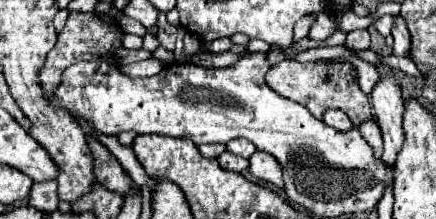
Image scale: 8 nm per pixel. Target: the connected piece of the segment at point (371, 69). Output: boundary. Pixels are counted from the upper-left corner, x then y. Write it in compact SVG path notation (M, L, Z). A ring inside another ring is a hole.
M352 57L349 59L338 58L331 59L330 61L348 61L354 65L354 67L356 67L356 71L358 71L358 85L360 85L360 89L362 89L362 93L364 93L364 95L368 95L368 93L372 91L372 85L380 79L380 71L378 71L378 67L376 67L376 65L372 65L372 63L366 63L366 61L358 59L358 57Z

